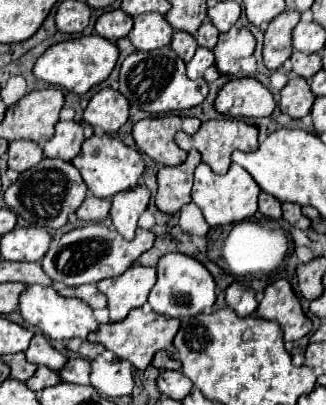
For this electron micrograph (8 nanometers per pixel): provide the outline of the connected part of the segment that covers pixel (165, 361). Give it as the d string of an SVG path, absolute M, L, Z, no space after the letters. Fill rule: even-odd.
M159 350L155 356L153 356L153 362L151 362L155 368L159 370L167 370L167 368L179 368L179 362L171 360L171 356L165 352L165 350Z

